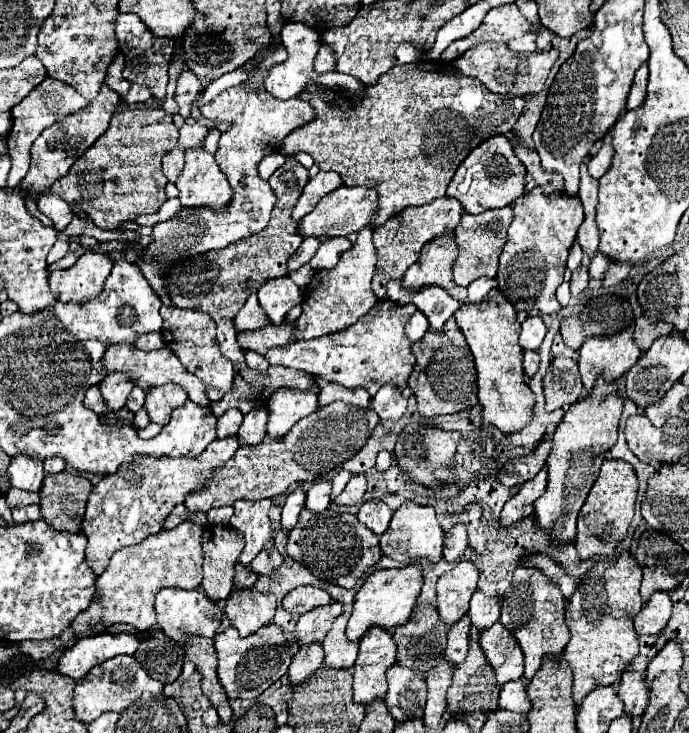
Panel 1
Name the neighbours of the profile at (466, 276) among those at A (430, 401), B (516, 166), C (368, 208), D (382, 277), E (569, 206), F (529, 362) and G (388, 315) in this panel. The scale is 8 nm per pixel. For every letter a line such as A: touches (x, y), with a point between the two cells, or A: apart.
A: apart
B: touches (487, 209)
C: apart
D: touches (459, 221)
E: touches (505, 242)
F: apart
G: apart

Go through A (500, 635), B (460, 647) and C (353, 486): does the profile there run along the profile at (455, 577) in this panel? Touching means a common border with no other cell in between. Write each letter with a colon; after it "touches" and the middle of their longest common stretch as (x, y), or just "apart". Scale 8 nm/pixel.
A: apart
B: touches (457, 620)
C: apart

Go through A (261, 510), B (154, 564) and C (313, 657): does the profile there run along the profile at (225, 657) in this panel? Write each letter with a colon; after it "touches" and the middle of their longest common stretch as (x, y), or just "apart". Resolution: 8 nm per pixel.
A: apart
B: apart
C: touches (291, 661)

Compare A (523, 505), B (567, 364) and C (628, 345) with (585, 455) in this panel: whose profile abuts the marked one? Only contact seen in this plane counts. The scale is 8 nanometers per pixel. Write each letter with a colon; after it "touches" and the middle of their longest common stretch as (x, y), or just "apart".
A: touches (543, 492)
B: touches (578, 399)
C: touches (596, 381)

